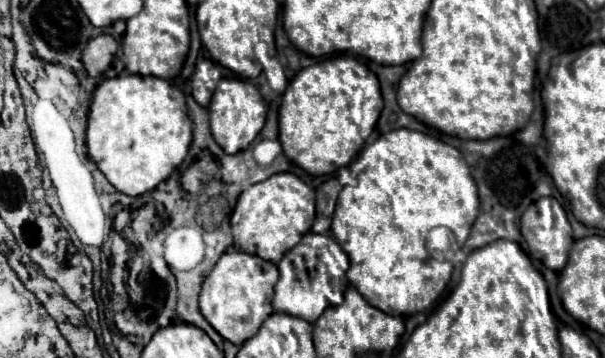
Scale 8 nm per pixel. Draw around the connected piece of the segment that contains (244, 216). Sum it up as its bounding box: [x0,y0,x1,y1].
[231,172,315,262]

